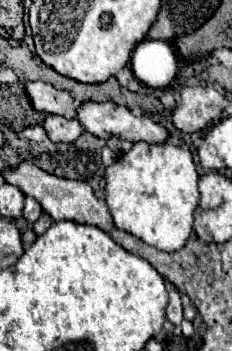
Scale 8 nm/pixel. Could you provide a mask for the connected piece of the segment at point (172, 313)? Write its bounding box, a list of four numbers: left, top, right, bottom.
[166,288,184,326]

